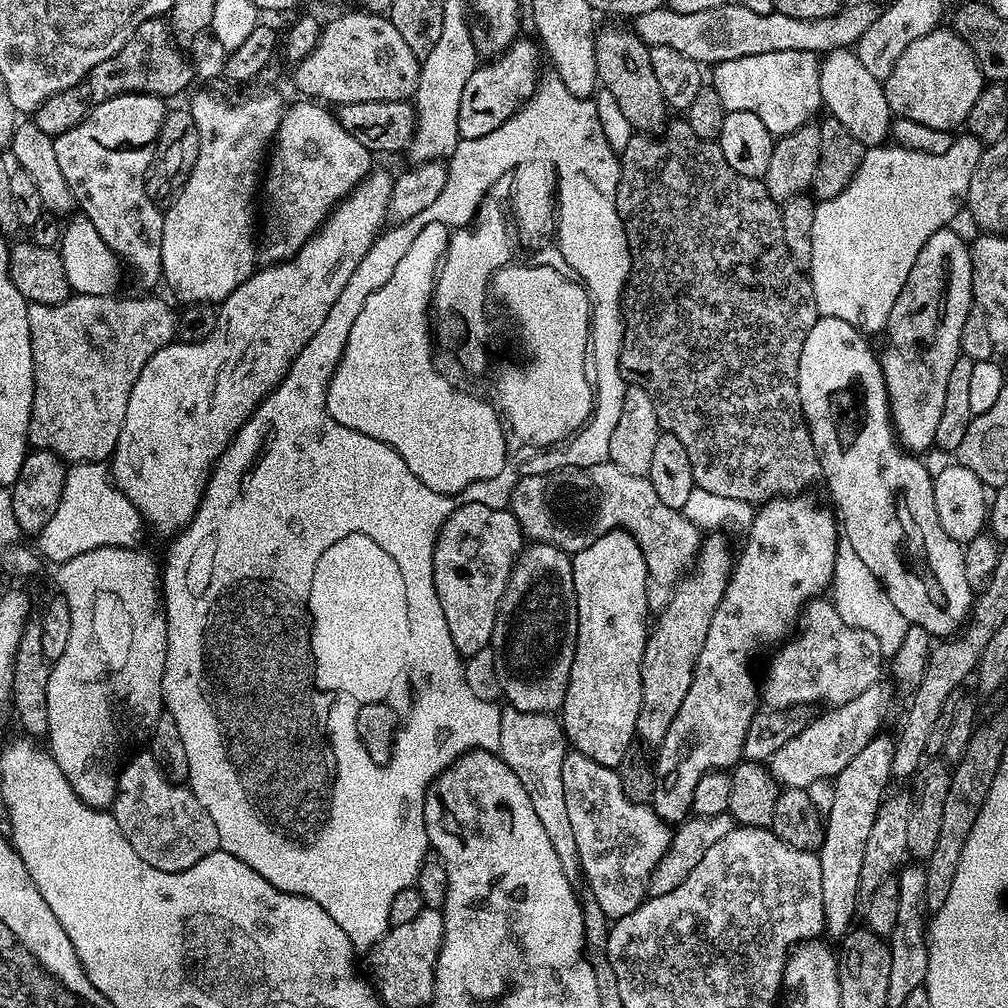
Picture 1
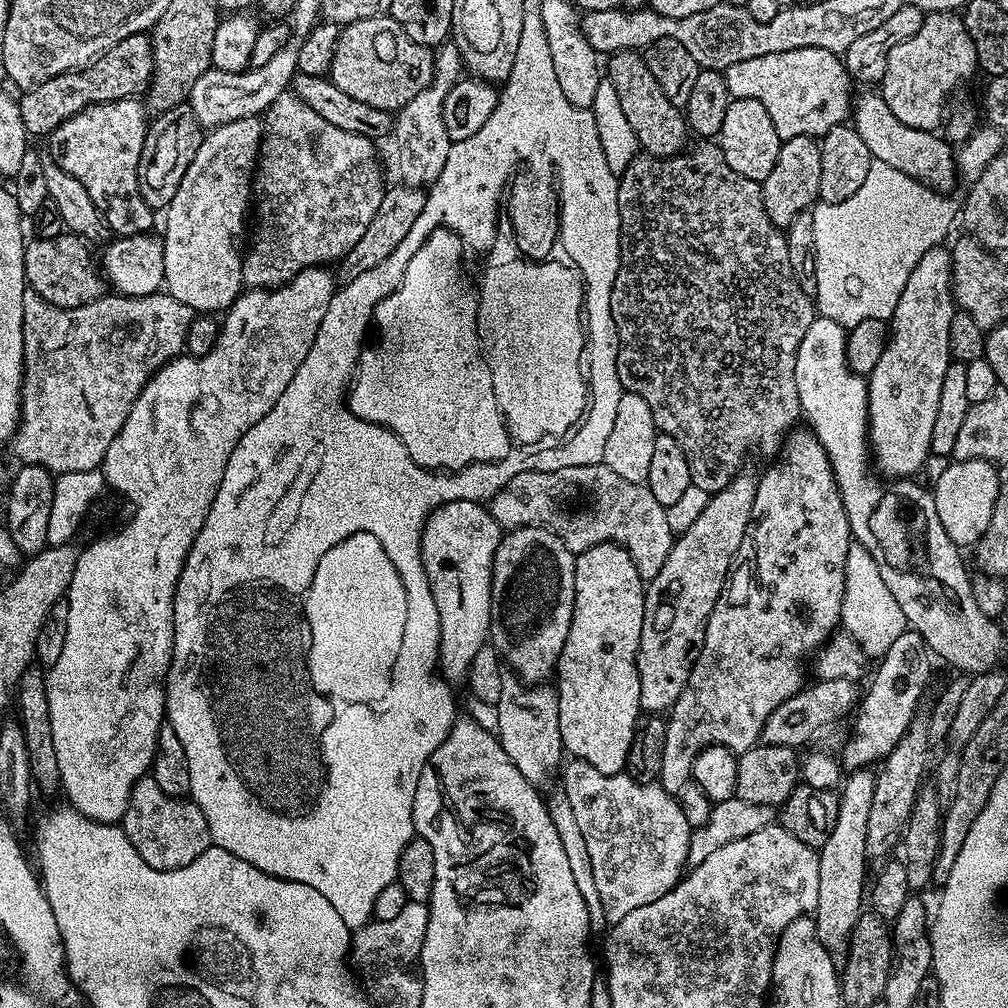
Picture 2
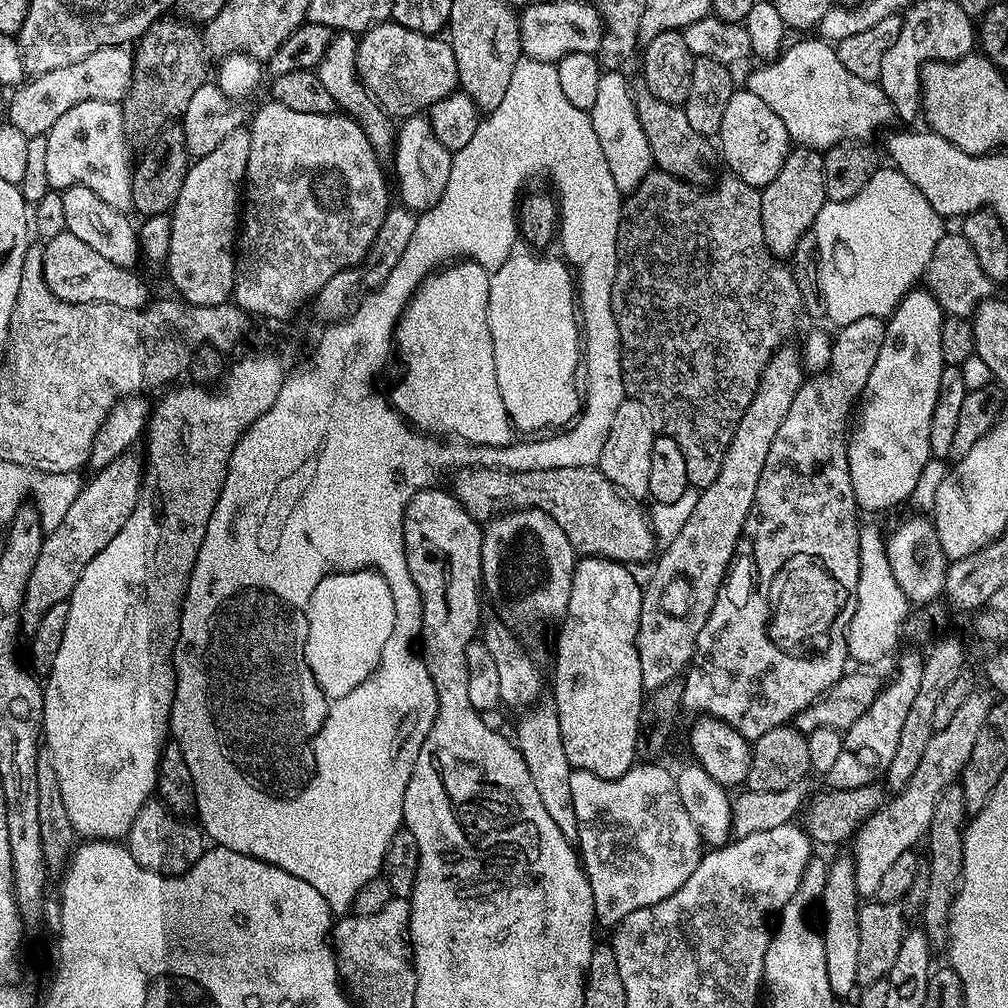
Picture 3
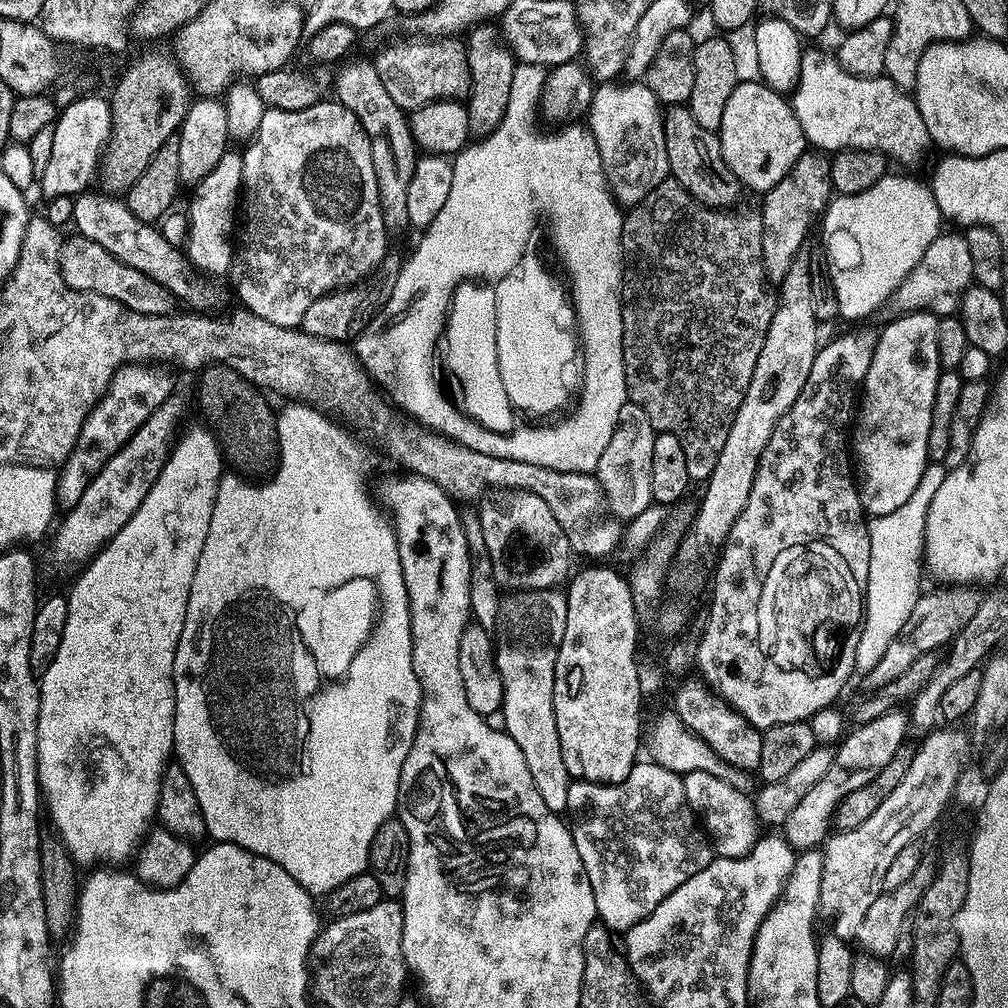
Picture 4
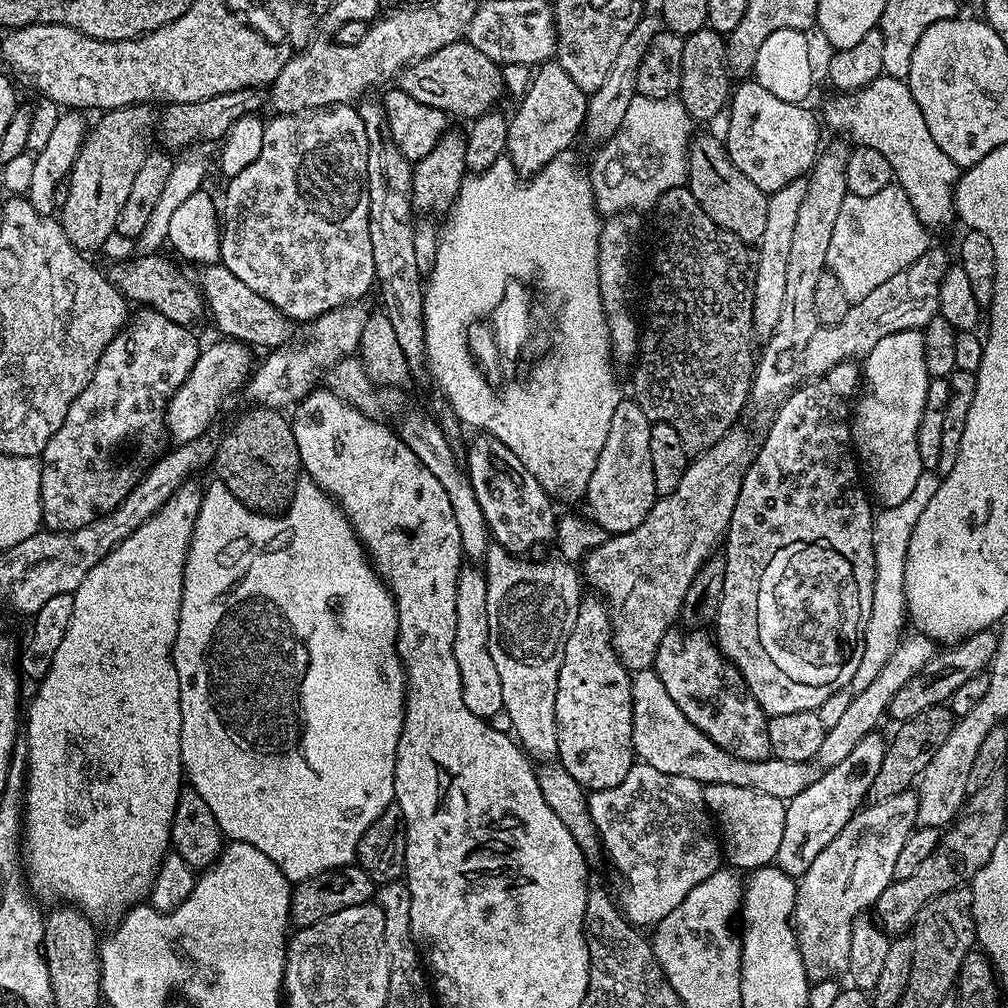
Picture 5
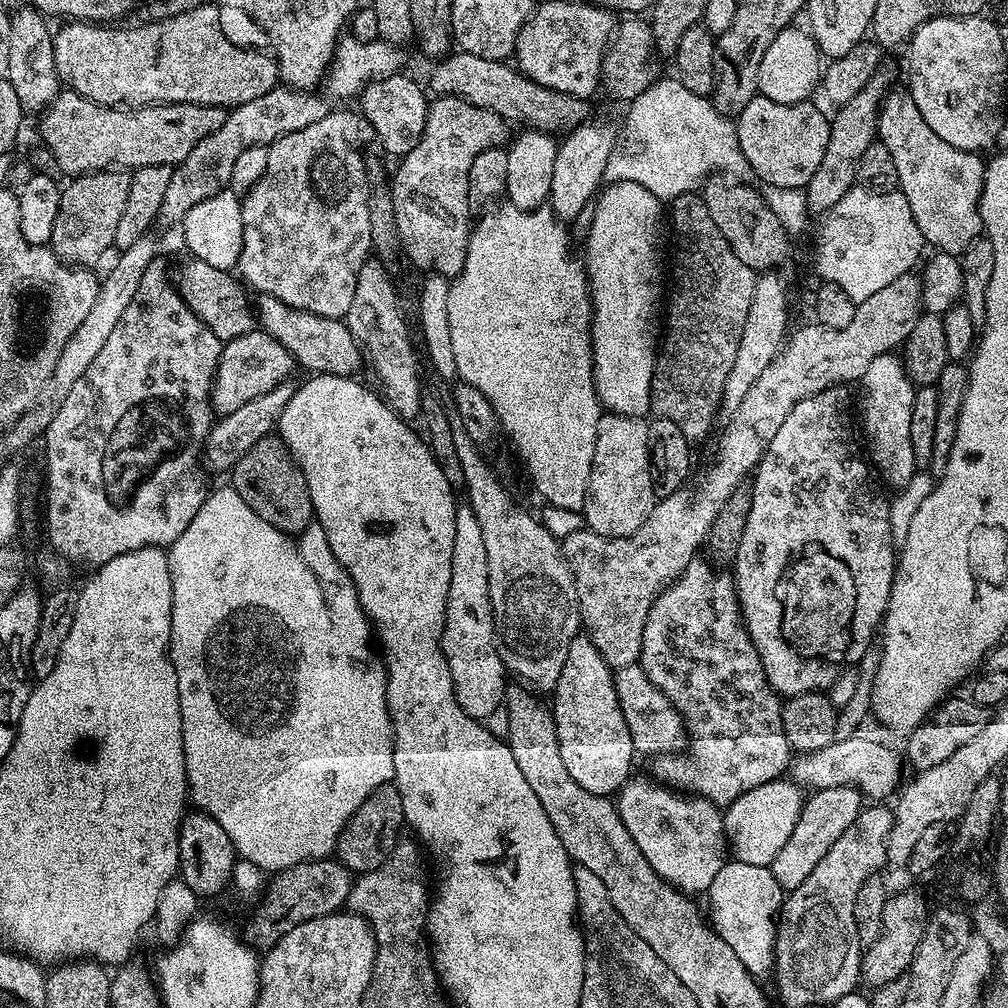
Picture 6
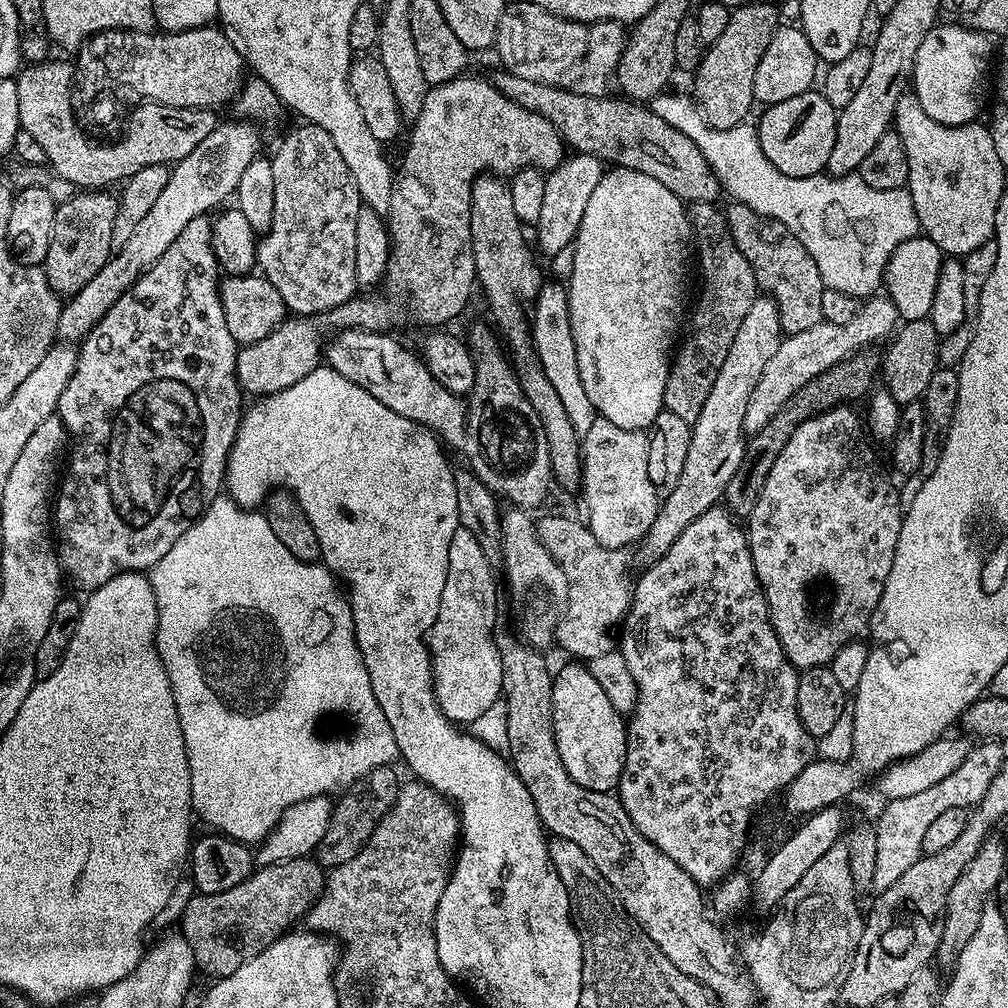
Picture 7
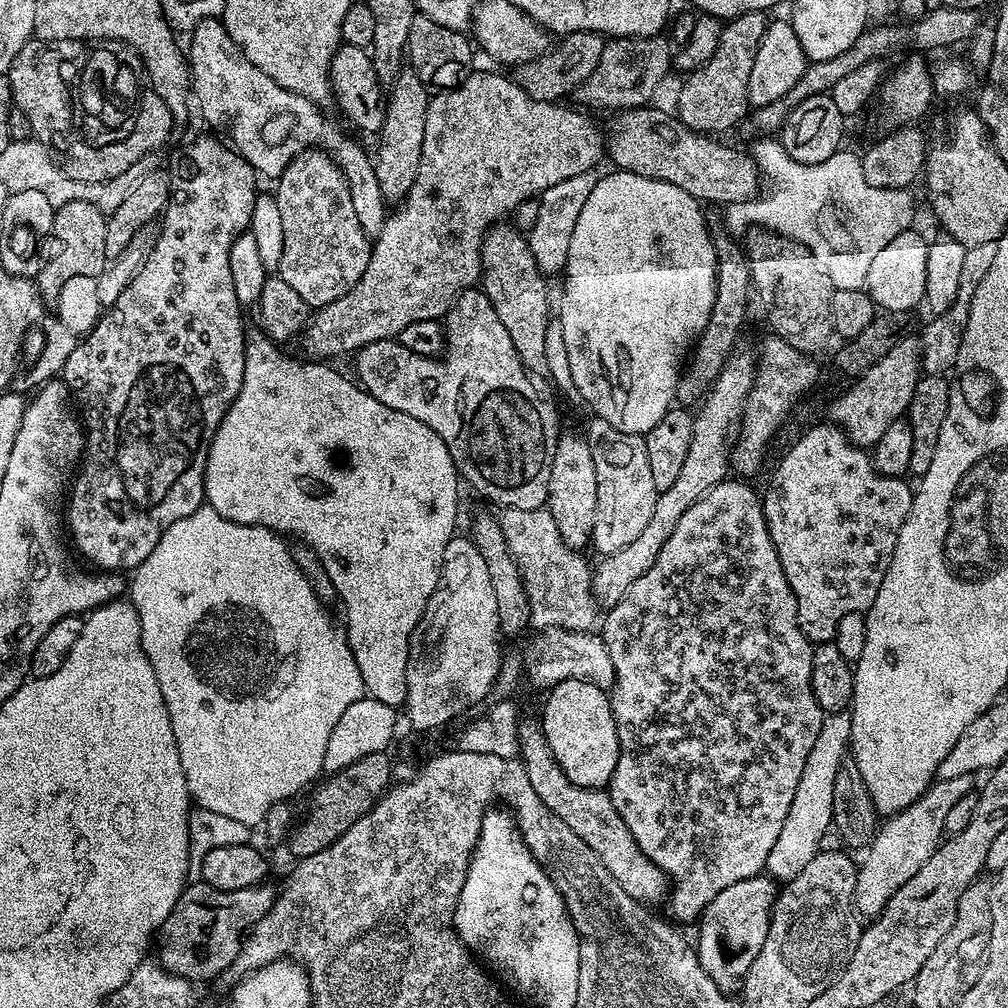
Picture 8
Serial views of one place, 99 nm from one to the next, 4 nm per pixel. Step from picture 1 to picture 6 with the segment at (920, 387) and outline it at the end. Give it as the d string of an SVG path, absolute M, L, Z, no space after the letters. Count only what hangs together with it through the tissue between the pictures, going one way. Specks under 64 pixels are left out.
M895 351L882 354L870 362L862 387L864 401L860 404L858 424L862 429L862 444L867 459L885 485L893 484L893 489L899 490L904 487L904 483L910 482L918 470L914 462L914 450L908 448L908 410L914 406L916 388L908 377L908 371L904 369L903 359Z

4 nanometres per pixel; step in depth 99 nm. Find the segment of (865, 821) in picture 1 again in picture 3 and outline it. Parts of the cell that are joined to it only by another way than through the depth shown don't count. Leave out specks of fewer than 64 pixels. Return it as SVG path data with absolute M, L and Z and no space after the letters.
M844 854L828 865L828 877L824 895L818 901L824 907L824 949L826 950L826 978L830 978L833 997L848 996L857 991L858 985L858 893L856 890L856 870L852 867L851 855Z

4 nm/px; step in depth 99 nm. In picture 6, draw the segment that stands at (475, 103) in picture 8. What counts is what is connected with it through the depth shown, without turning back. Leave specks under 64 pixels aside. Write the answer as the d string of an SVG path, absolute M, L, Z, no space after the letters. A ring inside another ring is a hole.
M436 96L429 103L422 138L418 138L418 146L397 163L400 165L392 176L390 189L400 246L414 267L449 278L460 275L470 235L470 162L474 162L482 150L507 145L508 131L507 120L457 96ZM253 330L227 341L220 349L216 377L212 380L213 409L220 416L225 416L254 398L262 398L262 394L270 394L270 390L291 377L288 375L292 368L294 361L290 350L286 350L286 346L282 346L282 342L278 342L268 332Z

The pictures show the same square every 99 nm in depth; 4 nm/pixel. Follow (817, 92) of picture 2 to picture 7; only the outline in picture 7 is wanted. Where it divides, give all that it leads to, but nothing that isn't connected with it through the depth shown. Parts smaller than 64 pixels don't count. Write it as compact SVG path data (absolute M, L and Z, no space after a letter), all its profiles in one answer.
M906 94L898 98L898 106L894 110L894 130L906 150L906 166L908 167L907 189L914 202L914 214L918 214L920 232L934 242L948 258L963 258L970 250L978 250L987 240L996 234L996 215L998 202L1006 191L1004 172L1006 166L998 162L998 153L994 151L994 138L991 127L973 122L962 125L943 125L923 112L918 98Z

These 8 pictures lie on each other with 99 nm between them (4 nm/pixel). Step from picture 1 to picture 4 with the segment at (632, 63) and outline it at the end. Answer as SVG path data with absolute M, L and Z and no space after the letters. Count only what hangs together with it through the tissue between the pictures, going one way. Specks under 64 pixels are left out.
M672 106L663 113L666 158L671 179L680 183L700 204L708 208L731 209L742 193L742 185L734 170L726 166L720 149L720 137L706 130L686 106Z

